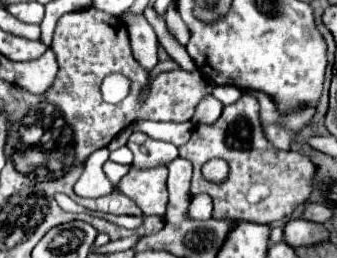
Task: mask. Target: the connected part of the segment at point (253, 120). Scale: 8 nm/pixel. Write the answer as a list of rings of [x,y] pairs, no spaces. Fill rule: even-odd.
[[[243,94],[235,104],[225,106],[215,124],[197,126],[191,140],[185,146],[179,146],[179,156],[193,162],[191,194],[205,192],[213,198],[213,218],[269,224],[289,216],[311,194],[315,174],[311,160],[299,152],[281,152],[271,146],[259,122],[259,102],[249,94]],[[209,158],[223,158],[229,164],[229,178],[223,184],[203,180],[199,168]]]

